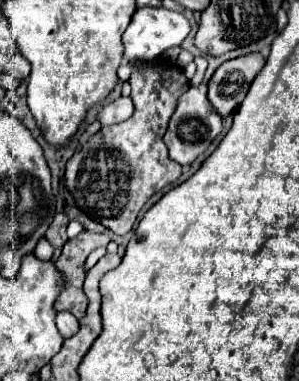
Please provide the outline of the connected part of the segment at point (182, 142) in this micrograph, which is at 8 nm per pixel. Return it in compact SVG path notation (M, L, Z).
M204 83L200 85L192 85L180 99L178 99L178 107L170 119L168 131L164 135L164 143L168 147L170 159L180 163L180 165L188 165L192 163L198 155L202 155L208 145L214 141L214 137L222 131L222 117L212 109L208 97L206 97L208 87Z

